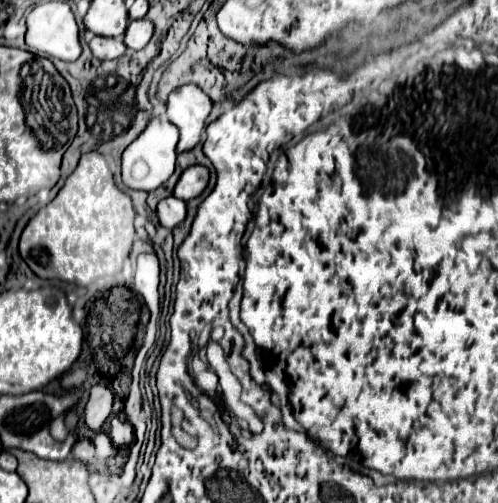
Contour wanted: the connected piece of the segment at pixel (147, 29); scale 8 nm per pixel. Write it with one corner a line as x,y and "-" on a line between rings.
144,17
144,19
130,23
130,27
126,29
126,35
124,35
124,43
126,43
126,47
138,51
148,45
152,35
154,35
154,23
148,17

